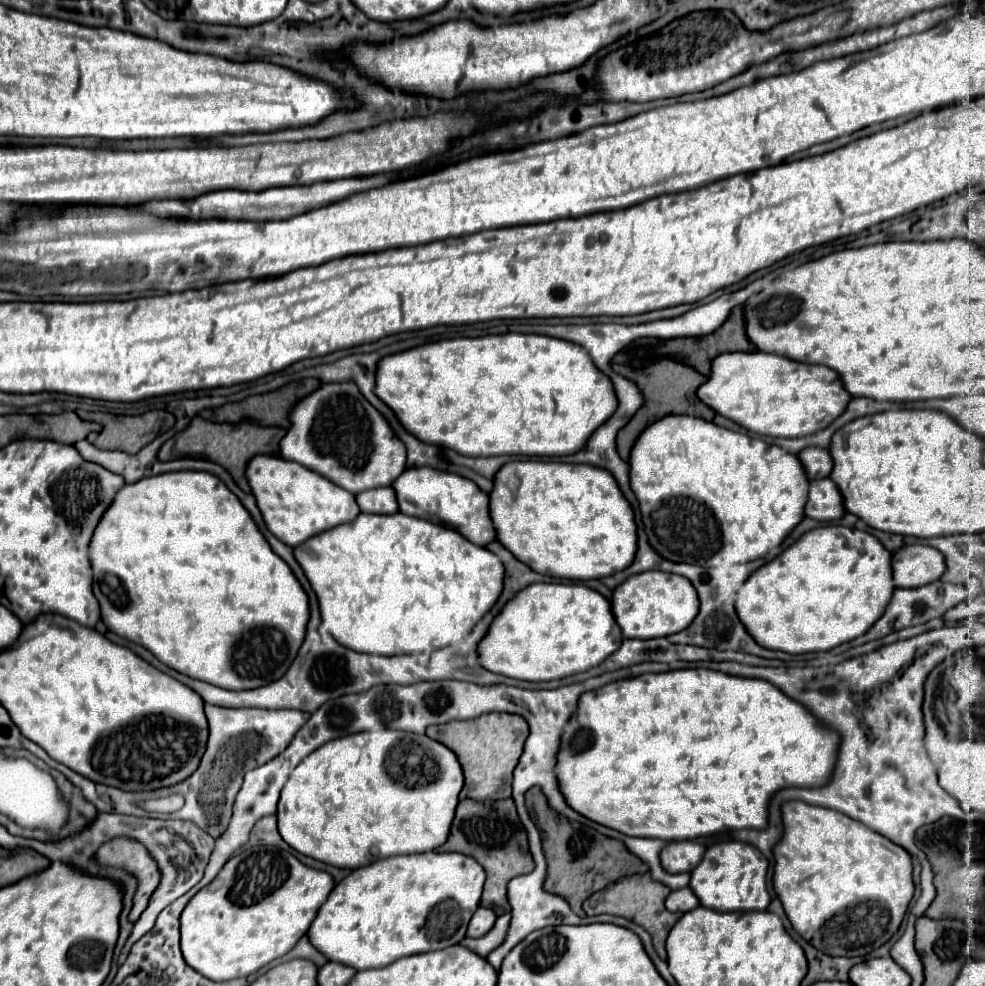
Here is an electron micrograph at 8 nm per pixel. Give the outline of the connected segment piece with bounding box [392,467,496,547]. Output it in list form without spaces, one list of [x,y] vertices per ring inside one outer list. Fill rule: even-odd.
[[[410,467],[392,483],[392,489],[396,491],[400,513],[452,527],[464,539],[480,547],[496,539],[496,531],[488,513],[488,495],[482,493],[470,479],[432,467]]]

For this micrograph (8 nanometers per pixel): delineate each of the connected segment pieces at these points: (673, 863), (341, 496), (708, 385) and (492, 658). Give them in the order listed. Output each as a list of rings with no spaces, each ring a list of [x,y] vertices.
[[[674,841],[660,851],[660,861],[668,873],[690,873],[702,859],[706,847],[696,841]]]
[[[258,455],[248,461],[246,479],[252,495],[256,497],[256,505],[264,517],[268,531],[290,547],[296,547],[306,539],[336,525],[348,523],[360,513],[350,491],[334,485],[326,477],[310,471],[296,461],[286,461],[272,455]]]
[[[722,353],[712,359],[706,383],[696,391],[700,401],[726,419],[746,427],[752,433],[770,437],[804,437],[828,427],[840,413],[844,413],[850,393],[844,389],[840,377],[822,365],[804,365],[772,353]]]
[[[532,583],[520,589],[496,615],[488,627],[484,641],[480,641],[480,665],[492,673],[500,673],[522,681],[552,681],[574,673],[588,671],[612,655],[622,641],[622,633],[612,617],[610,601],[598,591],[584,585],[564,583]]]

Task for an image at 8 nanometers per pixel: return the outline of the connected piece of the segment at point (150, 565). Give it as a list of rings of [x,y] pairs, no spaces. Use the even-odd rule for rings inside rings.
[[[172,471],[172,473],[154,475],[148,479],[140,479],[136,483],[124,485],[124,489],[116,493],[116,501],[112,501],[112,505],[100,519],[100,525],[96,525],[96,533],[92,533],[90,559],[92,559],[92,575],[94,575],[92,577],[94,595],[100,603],[102,621],[108,627],[108,631],[146,647],[158,661],[162,661],[164,665],[168,665],[178,673],[186,673],[188,677],[196,677],[200,681],[208,681],[212,685],[220,685],[232,691],[256,689],[280,679],[290,667],[292,659],[296,657],[304,641],[304,627],[310,615],[308,597],[304,589],[292,575],[290,567],[270,549],[270,545],[254,525],[250,513],[238,501],[238,497],[216,475],[210,475],[206,471]]]

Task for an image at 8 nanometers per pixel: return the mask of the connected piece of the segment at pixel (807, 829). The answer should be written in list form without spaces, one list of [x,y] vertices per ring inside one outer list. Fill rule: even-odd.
[[[786,801],[780,805],[780,811],[784,833],[772,847],[772,885],[794,931],[812,947],[832,957],[860,957],[882,947],[900,927],[914,895],[912,859],[908,851],[838,811],[812,807],[802,801]]]

